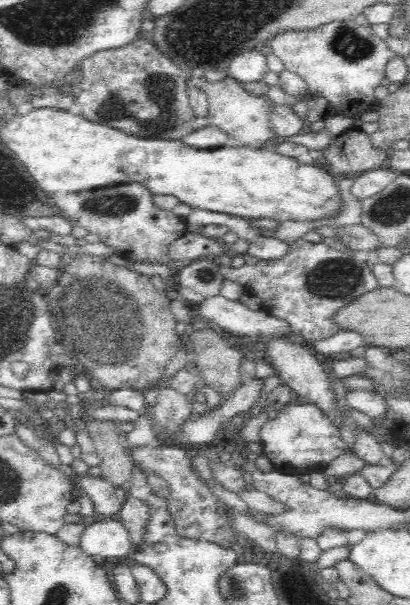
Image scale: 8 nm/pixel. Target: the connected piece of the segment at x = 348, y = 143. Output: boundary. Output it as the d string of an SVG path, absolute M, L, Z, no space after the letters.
M350 127L328 145L322 163L331 174L359 175L367 170L386 166L389 151L375 151L370 135L358 127Z

